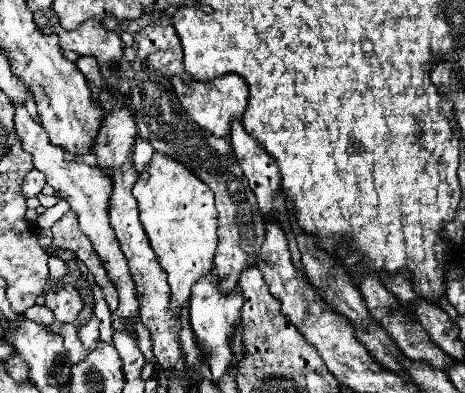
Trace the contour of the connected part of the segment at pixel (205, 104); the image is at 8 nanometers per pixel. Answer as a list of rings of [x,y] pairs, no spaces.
[[[224,74],[216,80],[212,80],[210,84],[206,84],[206,82],[184,84],[180,78],[172,78],[172,86],[174,86],[174,92],[176,92],[184,112],[196,124],[200,124],[200,128],[210,130],[216,138],[230,138],[232,120],[242,120],[242,114],[246,112],[246,106],[248,106],[248,84],[238,74]]]

